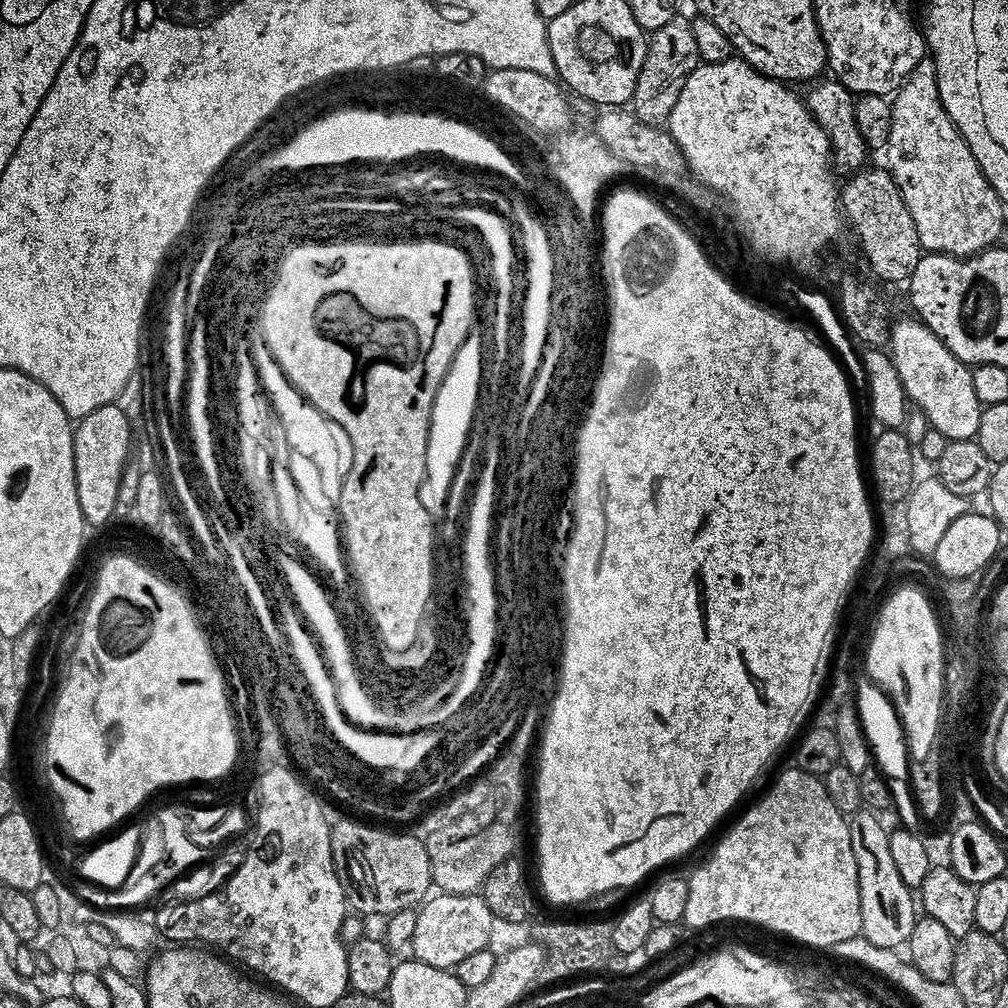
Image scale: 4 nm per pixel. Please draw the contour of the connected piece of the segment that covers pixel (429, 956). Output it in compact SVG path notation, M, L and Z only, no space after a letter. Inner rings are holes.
M436 894L419 909L418 926L415 927L410 952L426 966L454 970L465 958L485 951L492 940L492 927L498 921L492 916L483 895L449 896Z

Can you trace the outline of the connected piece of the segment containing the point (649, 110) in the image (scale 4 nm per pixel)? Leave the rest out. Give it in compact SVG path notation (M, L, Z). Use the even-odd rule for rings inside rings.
M678 18L651 33L646 62L642 66L636 92L630 101L635 116L655 128L664 128L667 125L674 114L674 106L678 106L678 98L682 98L682 90L690 74L694 74L694 70L702 63L700 40L696 37L691 22L684 19Z

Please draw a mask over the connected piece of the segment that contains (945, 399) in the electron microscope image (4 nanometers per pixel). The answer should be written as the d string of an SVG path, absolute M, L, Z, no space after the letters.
M919 318L897 319L892 325L890 355L904 384L905 394L926 414L931 427L953 440L976 440L984 408L974 390L973 369L964 364Z

